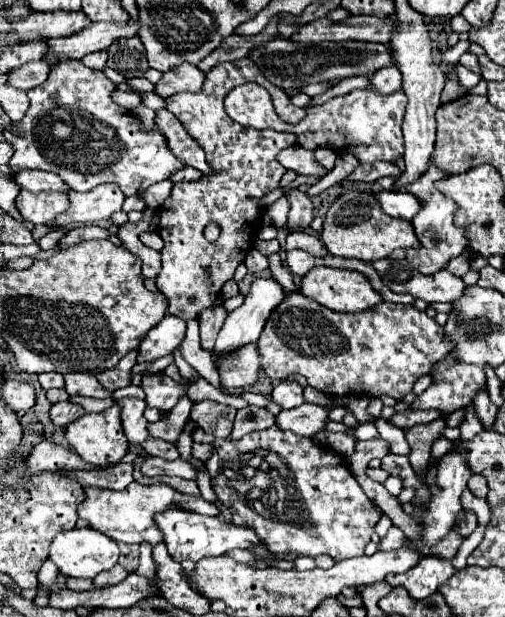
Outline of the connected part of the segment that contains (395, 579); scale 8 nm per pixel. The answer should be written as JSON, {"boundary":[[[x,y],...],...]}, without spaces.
{"boundary":[[[427,555],[413,569],[399,575],[387,575],[385,581],[391,587],[405,587],[413,599],[425,599],[433,595],[455,573],[451,561]]]}

